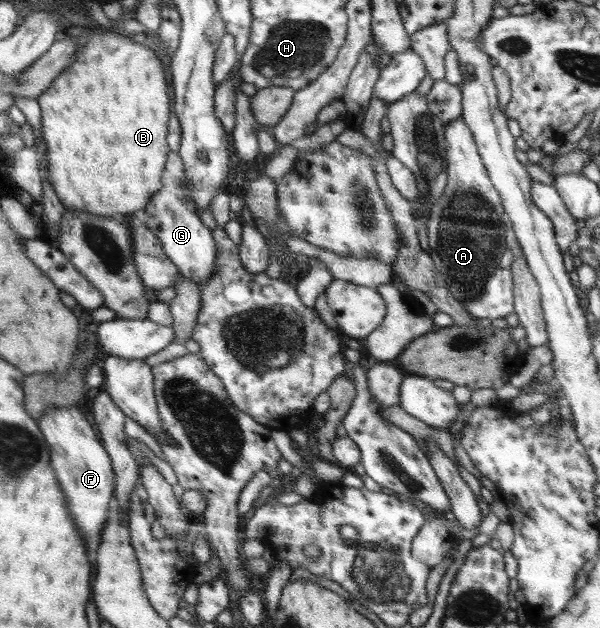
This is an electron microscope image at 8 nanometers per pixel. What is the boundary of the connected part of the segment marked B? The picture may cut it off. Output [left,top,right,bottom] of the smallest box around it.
[36,28,171,217]

